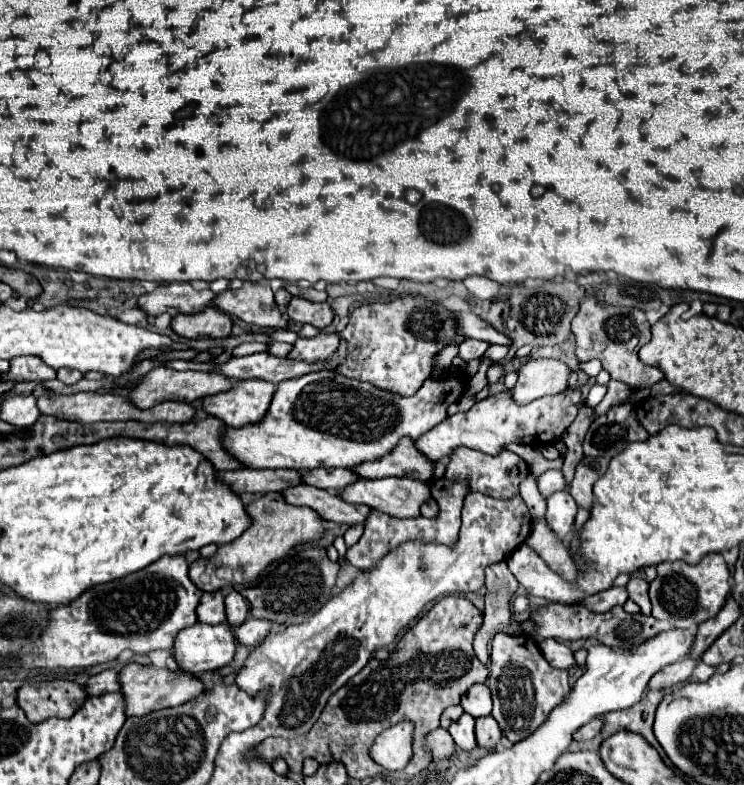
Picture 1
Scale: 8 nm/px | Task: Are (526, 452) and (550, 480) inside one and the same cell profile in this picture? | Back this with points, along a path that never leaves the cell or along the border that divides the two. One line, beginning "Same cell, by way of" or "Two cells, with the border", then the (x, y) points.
Two cells, with the border (537, 482), (539, 480), (539, 477), (541, 477), (541, 475), (543, 475), (545, 471), (549, 471), (551, 468), (558, 468), (558, 470), (561, 470)

